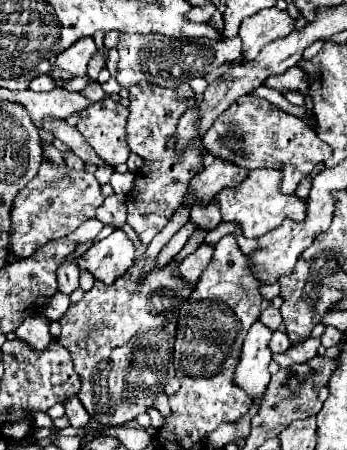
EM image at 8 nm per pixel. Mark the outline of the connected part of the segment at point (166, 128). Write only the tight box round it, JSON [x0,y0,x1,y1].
[126,82,204,244]

